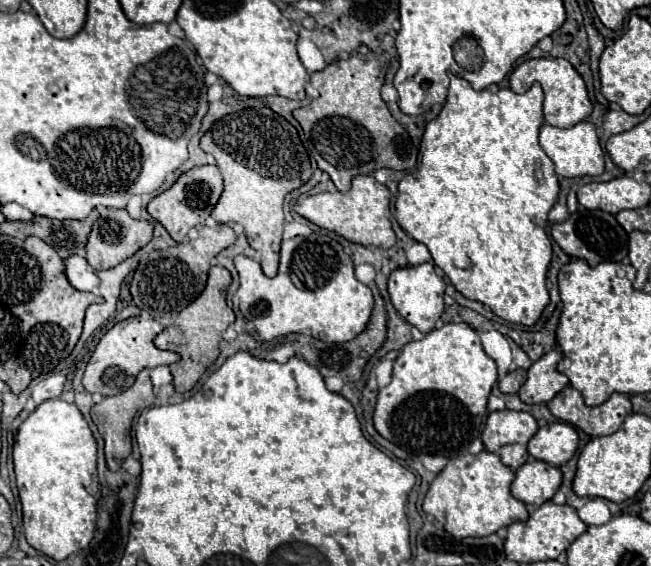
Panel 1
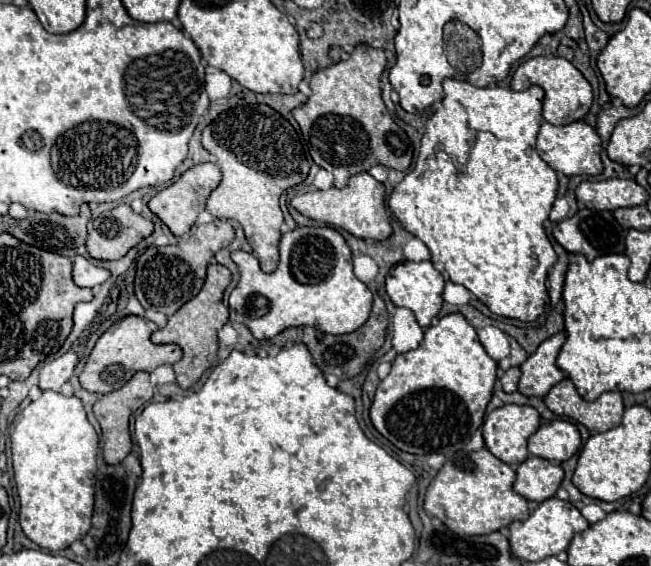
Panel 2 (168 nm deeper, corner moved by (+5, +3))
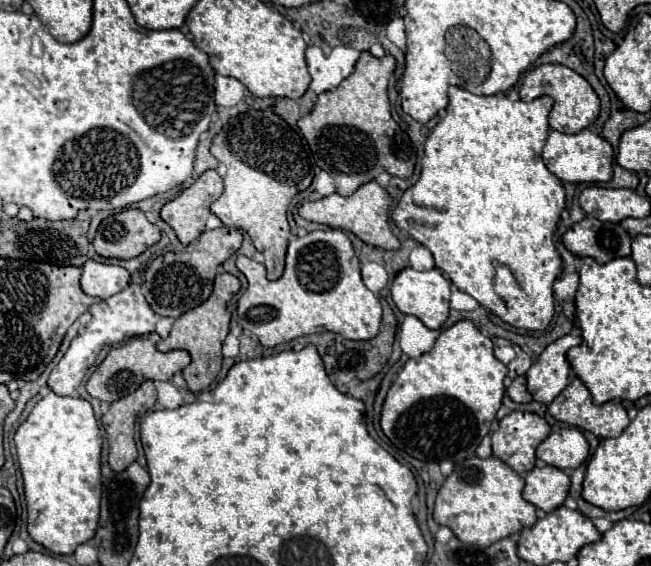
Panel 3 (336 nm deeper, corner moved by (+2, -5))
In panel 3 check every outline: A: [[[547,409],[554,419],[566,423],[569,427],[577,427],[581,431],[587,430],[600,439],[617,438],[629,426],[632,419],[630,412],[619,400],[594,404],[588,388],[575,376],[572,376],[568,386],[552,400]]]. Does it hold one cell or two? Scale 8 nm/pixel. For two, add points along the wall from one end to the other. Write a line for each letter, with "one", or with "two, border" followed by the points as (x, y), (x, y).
A: one

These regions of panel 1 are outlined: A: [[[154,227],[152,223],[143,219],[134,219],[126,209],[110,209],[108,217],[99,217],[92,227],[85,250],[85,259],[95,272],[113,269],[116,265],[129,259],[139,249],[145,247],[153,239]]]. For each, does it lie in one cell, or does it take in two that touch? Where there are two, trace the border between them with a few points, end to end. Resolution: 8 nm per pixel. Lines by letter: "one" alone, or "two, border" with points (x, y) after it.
A: one

